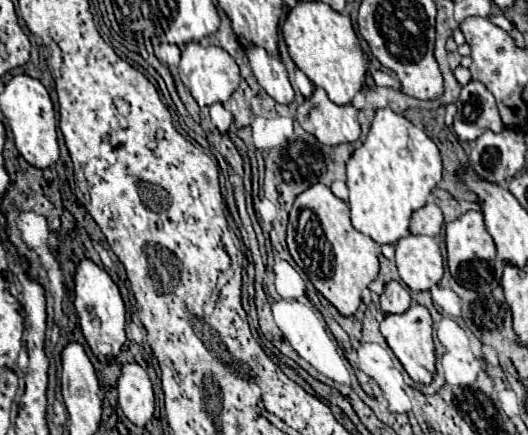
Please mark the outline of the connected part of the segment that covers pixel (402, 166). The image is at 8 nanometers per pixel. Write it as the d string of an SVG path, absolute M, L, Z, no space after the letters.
M378 109L364 143L352 151L346 165L352 225L376 243L396 243L408 235L410 215L424 207L428 195L442 179L442 159L436 143L404 115Z

